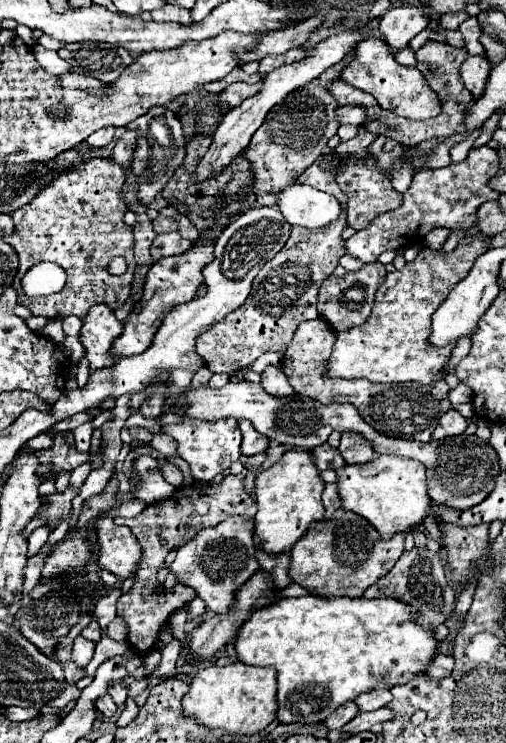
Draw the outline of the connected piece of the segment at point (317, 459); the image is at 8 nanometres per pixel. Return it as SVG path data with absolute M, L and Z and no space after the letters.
M328 443L314 447L310 453L312 453L312 461L318 467L318 471L338 469L338 467L344 467L346 465L344 459L342 459L342 455L340 455L340 451L334 449L334 447L330 447Z

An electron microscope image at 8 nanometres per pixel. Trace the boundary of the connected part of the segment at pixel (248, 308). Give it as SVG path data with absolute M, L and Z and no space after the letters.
M332 153L320 155L304 173L298 175L298 183L308 183L324 193L334 195L342 203L342 215L322 229L306 229L292 227L290 239L256 275L252 283L252 291L242 307L226 315L220 323L210 327L210 331L202 333L196 343L196 351L202 355L206 367L212 373L232 375L238 369L250 367L262 353L278 351L284 353L302 321L310 321L318 317L316 311L316 295L322 279L332 275L340 257L346 255L346 247L342 241L342 231L346 227L346 195L334 181L334 167L328 165L332 161Z

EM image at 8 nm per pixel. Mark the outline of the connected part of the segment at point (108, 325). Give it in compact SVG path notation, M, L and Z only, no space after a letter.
M100 303L88 311L88 317L80 331L80 341L86 349L90 371L114 367L120 361L120 357L110 353L114 339L120 335L122 335L122 323L114 317L110 307Z

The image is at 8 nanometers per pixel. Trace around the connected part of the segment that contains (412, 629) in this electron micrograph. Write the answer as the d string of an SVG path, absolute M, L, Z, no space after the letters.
M304 595L304 597L296 597L296 599L286 599L284 597L284 599L278 599L278 601L270 603L268 607L262 607L260 611L256 611L252 615L250 621L246 621L242 625L242 629L238 633L238 641L236 641L238 661L242 661L246 665L258 665L258 667L270 667L270 665L276 667L276 671L278 671L278 703L280 703L278 719L280 719L280 723L320 723L330 713L334 713L340 705L344 705L346 701L354 701L360 693L372 691L380 679L384 679L388 689L392 689L396 685L402 685L402 683L408 683L414 677L426 673L430 661L438 653L438 647L440 647L440 643L438 643L434 631L428 631L426 627L418 625L414 609L408 603L404 603L404 601L398 601L398 599L374 599L374 601L368 601L364 597L362 599L350 599L350 597L324 599L324 597L318 597L318 595Z

